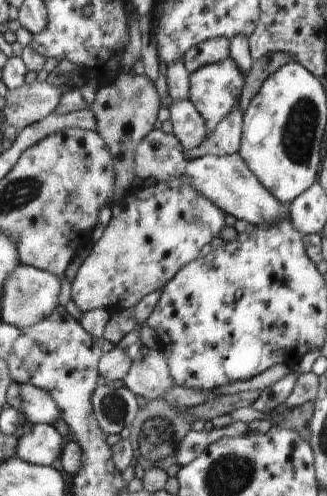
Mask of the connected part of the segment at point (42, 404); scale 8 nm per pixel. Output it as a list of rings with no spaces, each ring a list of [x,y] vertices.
[[[25,383],[19,385],[19,393],[22,412],[25,414],[26,420],[33,425],[37,423],[53,425],[53,422],[62,418],[62,411],[50,392]]]

